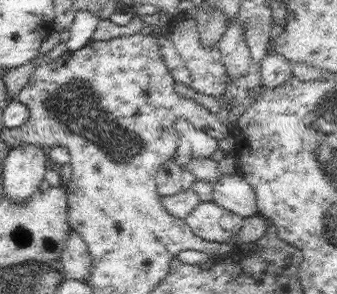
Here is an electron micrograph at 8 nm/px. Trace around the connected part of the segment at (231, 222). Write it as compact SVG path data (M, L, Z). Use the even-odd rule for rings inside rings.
M211 201L198 204L185 220L190 229L202 239L232 243L232 238L236 238L240 232L242 217Z

